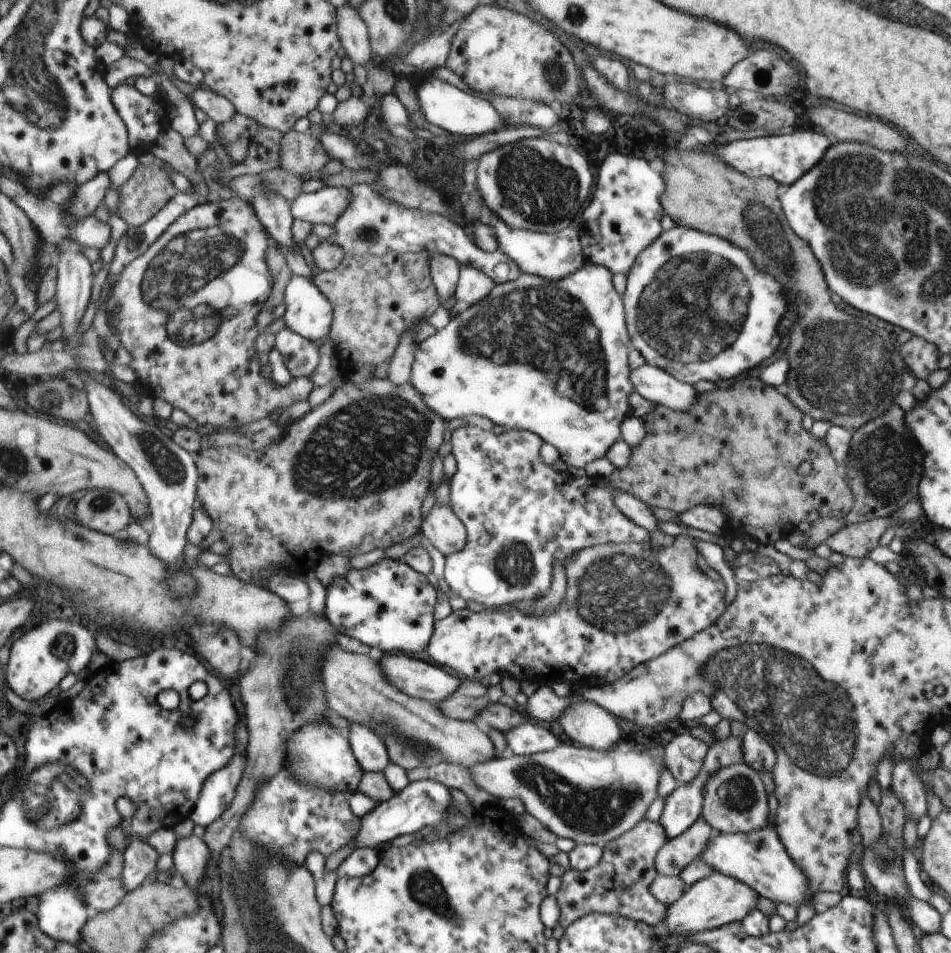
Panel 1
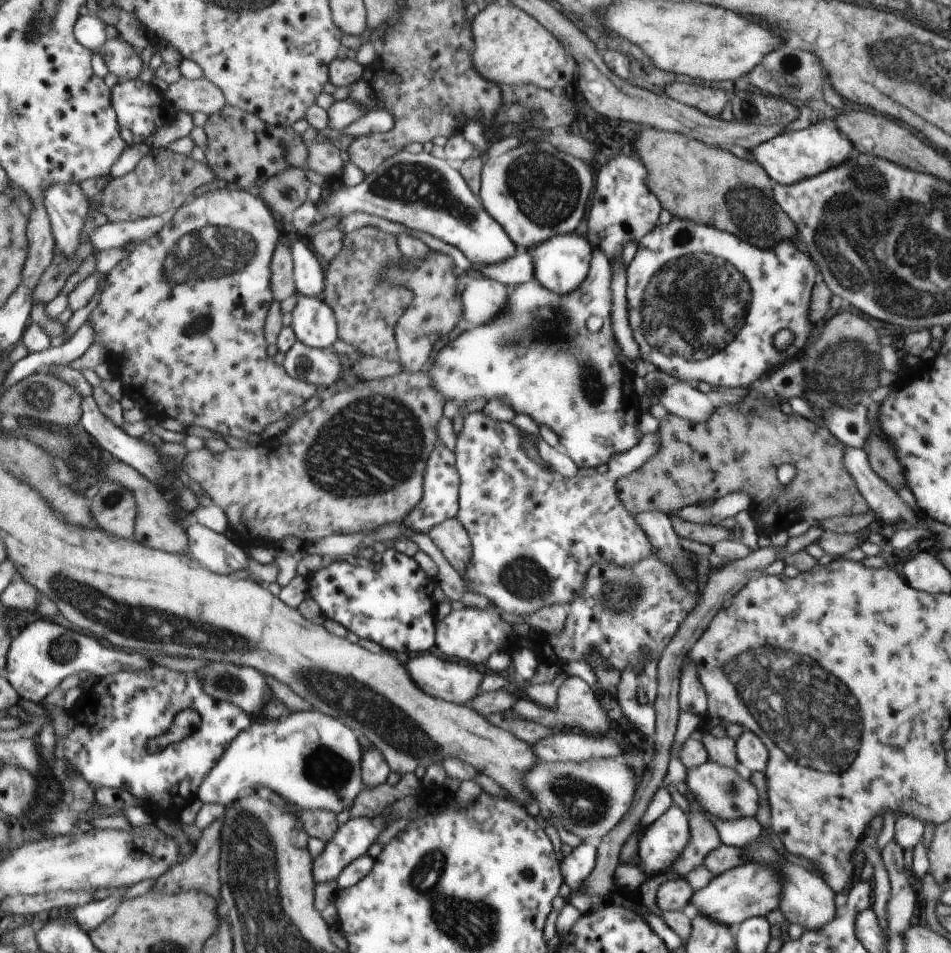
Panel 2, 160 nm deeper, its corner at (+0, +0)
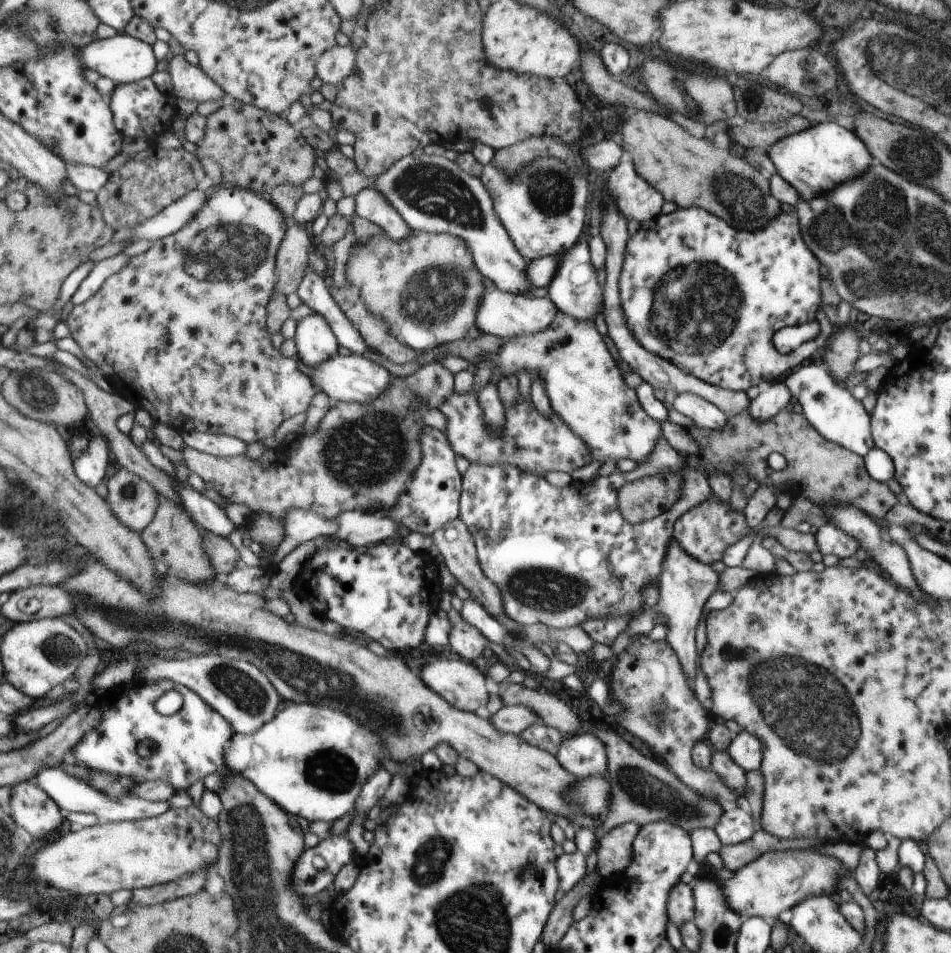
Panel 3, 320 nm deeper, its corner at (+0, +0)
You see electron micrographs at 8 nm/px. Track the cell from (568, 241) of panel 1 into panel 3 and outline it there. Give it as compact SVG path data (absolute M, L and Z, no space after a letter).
M577 243L577 246L573 246L571 250L566 251L561 256L562 259L555 276L552 277L547 287L547 296L557 311L561 311L578 321L591 321L603 310L603 287L597 283L596 269L592 265L588 245Z

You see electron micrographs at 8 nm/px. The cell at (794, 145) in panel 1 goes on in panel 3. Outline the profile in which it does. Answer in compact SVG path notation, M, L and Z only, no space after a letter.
M835 122L817 123L771 145L766 152L777 174L805 201L832 191L842 182L862 175L874 162L864 142Z

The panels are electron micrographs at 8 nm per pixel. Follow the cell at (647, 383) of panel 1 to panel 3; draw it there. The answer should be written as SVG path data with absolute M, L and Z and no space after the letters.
M679 393L674 396L671 404L673 409L690 418L697 427L720 431L726 426L726 414L697 395Z

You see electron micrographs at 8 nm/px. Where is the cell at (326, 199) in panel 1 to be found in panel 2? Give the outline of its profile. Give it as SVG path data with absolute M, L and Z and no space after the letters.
M399 152L380 170L375 170L375 176L367 176L357 186L342 185L338 190L326 192L326 197L317 204L320 219L339 220L343 216L353 213L367 213L392 223L399 223L411 230L417 230L432 235L449 245L457 248L459 252L473 264L495 264L501 260L507 260L515 256L515 244L508 238L504 228L484 210L479 196L475 196L467 184L463 182L456 164L447 159L435 158L429 152L411 154L411 152Z

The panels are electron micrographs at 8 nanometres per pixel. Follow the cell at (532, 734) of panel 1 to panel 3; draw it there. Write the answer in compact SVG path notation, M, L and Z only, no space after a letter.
M592 732L564 736L553 756L577 779L606 774L605 751Z

